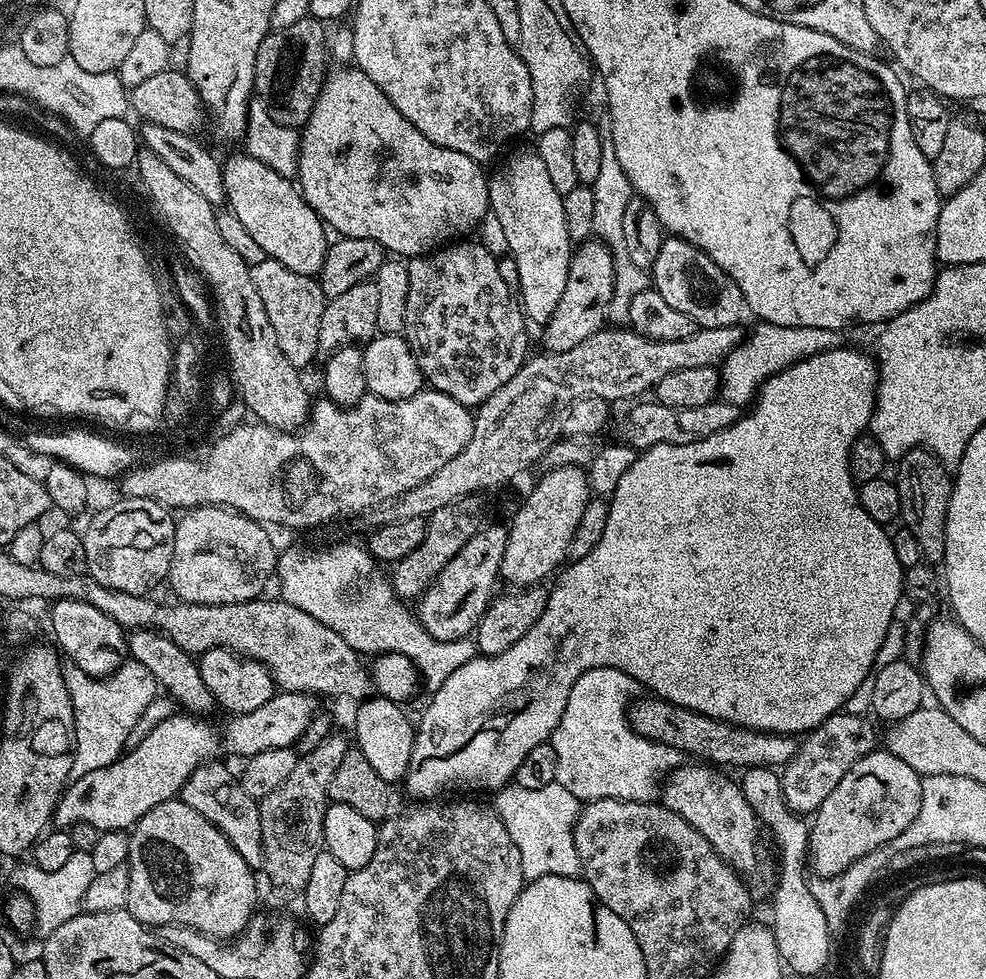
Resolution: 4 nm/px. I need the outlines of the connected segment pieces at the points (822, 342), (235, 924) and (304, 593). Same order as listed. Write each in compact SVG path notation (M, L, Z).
M763 322L755 325L753 332L722 361L720 372L720 396L729 404L748 406L753 403L754 393L774 374L786 370L794 362L804 360L819 352L841 347L841 333L837 330L822 330L818 326L783 328L777 324Z
M180 799L167 800L154 810L142 814L137 824L133 824L128 837L130 854L128 855L128 873L130 874L130 894L126 910L138 922L145 926L157 924L181 924L190 926L213 940L229 941L239 936L240 931L252 919L256 908L257 873L230 846L226 834L218 830L198 810L186 806Z
M332 544L329 548L320 548L317 552L304 553L300 548L288 548L279 553L275 579L280 579L279 599L290 602L290 606L298 606L298 610L306 610L310 618L318 618L322 626L330 626L334 634L346 638L346 642L353 650L361 654L379 654L381 652L397 652L406 654L410 662L420 672L423 687L429 693L436 692L458 666L466 666L478 655L475 639L463 636L457 640L439 640L425 630L419 620L416 619L413 609L405 601L401 600L392 589L391 583L380 576L375 576L378 561L372 557L367 547L356 544Z

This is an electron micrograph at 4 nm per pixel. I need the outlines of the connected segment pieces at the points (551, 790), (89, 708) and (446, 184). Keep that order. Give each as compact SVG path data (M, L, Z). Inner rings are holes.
M512 782L499 789L495 796L498 818L502 818L510 838L514 838L514 846L518 846L518 855L522 857L525 881L543 876L581 875L578 850L574 850L574 826L580 816L582 802L574 798L566 786L555 783L539 790L526 790Z
M71 662L65 663L63 669L66 690L74 706L74 738L76 741L72 751L72 776L78 777L82 774L90 774L90 770L102 770L102 766L110 766L119 756L124 755L133 739L132 731L139 726L140 719L147 714L148 707L156 700L158 685L154 674L150 674L150 670L139 666L125 666L118 669L112 676L103 678L88 676Z
M355 66L337 68L340 68L337 72L329 71L327 73L322 90L314 102L314 110L299 133L299 155L296 157L294 169L295 175L300 175L298 187L300 193L304 195L304 201L320 215L320 219L324 221L325 225L340 236L370 238L381 244L389 253L400 258L425 255L433 251L434 246L447 245L450 238L464 238L467 237L464 235L471 228L472 231L479 229L482 214L489 211L488 176L480 169L483 167L477 161L466 158L466 154L458 154L458 150L450 150L446 146L438 146L434 142L430 142L430 138L426 138L426 134L422 134L422 130L418 130L409 120L402 118L402 114L398 114L398 106L394 106L394 102L390 102L390 98L386 98L386 94L382 94L382 90L378 90L378 86L374 86L374 82L361 68Z

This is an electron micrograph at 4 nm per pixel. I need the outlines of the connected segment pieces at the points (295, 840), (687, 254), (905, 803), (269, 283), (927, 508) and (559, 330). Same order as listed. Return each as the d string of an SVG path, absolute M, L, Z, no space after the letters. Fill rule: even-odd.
M331 734L320 742L314 750L301 755L296 761L290 778L274 790L274 794L266 794L266 798L259 801L260 821L262 822L262 850L264 851L263 875L268 875L268 880L276 888L285 888L288 892L303 893L306 881L310 879L310 869L314 867L314 858L324 848L324 815L330 803L328 791L330 782L334 778L334 770L338 770L342 758L350 750L350 740L338 734Z
M674 235L665 238L662 248L658 250L658 258L654 258L650 284L654 291L666 298L669 306L674 306L674 310L682 310L686 318L702 328L740 324L740 315L746 312L742 290L738 290L734 278L730 278L730 274L726 274L726 270L722 270L714 258Z
M887 750L871 752L854 762L846 770L846 778L830 790L830 798L822 802L811 821L808 834L811 871L813 868L820 878L837 876L858 858L898 838L918 818L918 806L922 806L921 779L902 758L894 758Z
M267 258L251 265L251 269L254 286L262 297L262 306L266 306L266 315L270 317L270 326L274 326L274 335L278 338L282 354L286 354L295 368L307 369L307 364L318 356L318 326L322 326L326 303L319 279L306 274L294 274L294 270L286 270L282 262Z
M911 448L905 456L899 457L898 464L900 469L894 475L894 483L900 499L900 520L903 527L918 538L921 557L930 565L939 565L946 550L946 522L952 497L953 473L927 448Z
M589 238L575 245L570 262L570 270L566 274L566 290L562 290L562 298L558 298L558 306L554 306L554 314L542 326L544 332L544 352L561 352L578 346L578 342L590 338L590 334L600 331L608 320L608 307L612 304L612 291L616 277L616 262L612 249L599 238Z

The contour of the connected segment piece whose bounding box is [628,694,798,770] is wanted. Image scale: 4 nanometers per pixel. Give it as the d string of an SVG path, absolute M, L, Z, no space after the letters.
M651 694L645 695L645 700L641 698L633 699L628 709L628 721L630 726L642 738L650 738L659 744L670 746L678 750L681 754L693 752L695 759L700 762L707 762L712 766L724 766L720 764L733 764L739 770L750 768L771 768L773 770L783 769L785 764L794 758L798 747L798 740L795 735L787 736L781 732L759 732L753 728L737 728L734 724L728 724L724 720L715 720L706 714L698 714L689 708L683 708L677 704L670 703L669 700L661 700Z

